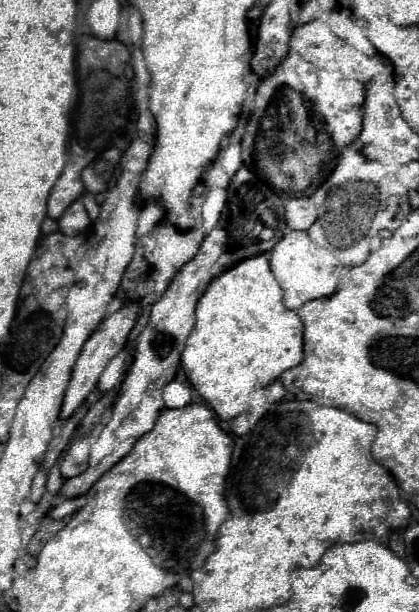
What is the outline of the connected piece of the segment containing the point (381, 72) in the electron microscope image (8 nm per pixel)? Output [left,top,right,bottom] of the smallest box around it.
[242,18,390,196]

